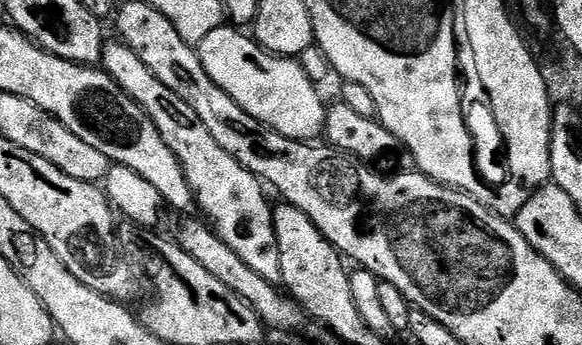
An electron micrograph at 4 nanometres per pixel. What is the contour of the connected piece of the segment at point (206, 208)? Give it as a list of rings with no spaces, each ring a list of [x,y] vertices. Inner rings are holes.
[[[111,38],[103,43],[100,67],[144,109],[148,118],[152,118],[164,142],[168,142],[168,150],[172,150],[175,158],[182,163],[184,174],[194,191],[197,207],[200,212],[202,208],[201,215],[213,225],[218,237],[232,246],[232,250],[240,254],[240,258],[244,258],[244,262],[248,262],[248,266],[252,266],[260,278],[268,278],[268,282],[281,285],[274,208],[262,193],[263,181],[236,162],[236,158],[232,158],[232,154],[228,154],[228,150],[224,150],[224,146],[220,146],[220,142],[208,134],[208,126],[196,118],[196,110],[192,110],[184,98],[172,94],[172,90],[168,90],[168,86],[164,86],[164,82],[160,82],[160,78],[156,78],[156,74],[152,74],[152,70],[140,62],[135,51],[121,40]]]

